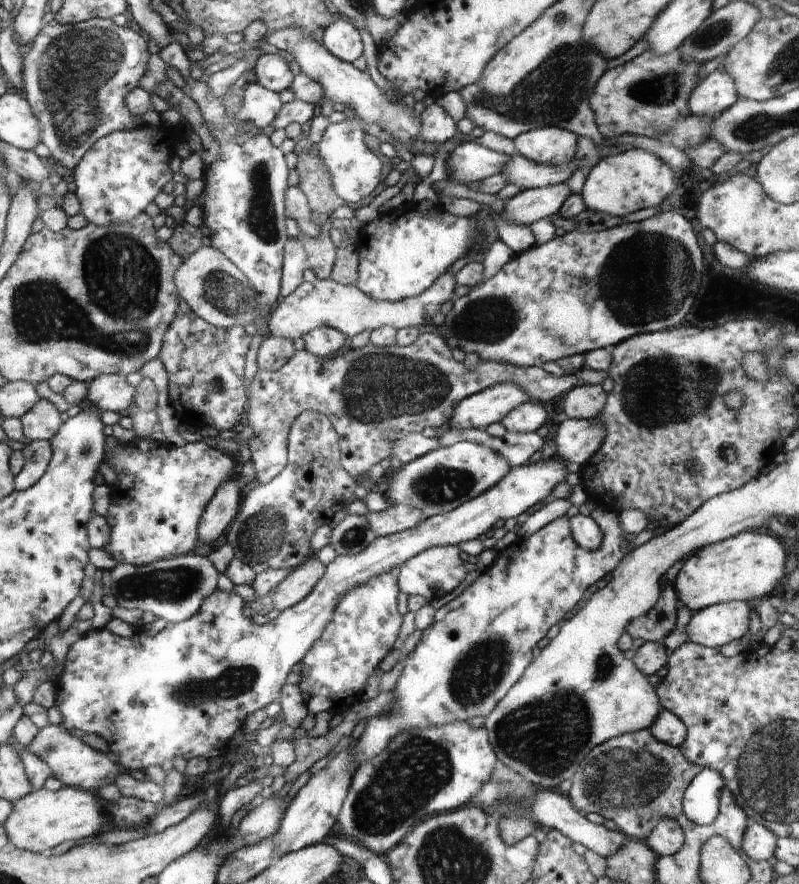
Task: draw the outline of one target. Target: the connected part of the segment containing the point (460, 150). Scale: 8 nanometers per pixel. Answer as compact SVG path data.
M464 142L451 152L446 167L454 180L466 185L500 173L509 158L474 142Z

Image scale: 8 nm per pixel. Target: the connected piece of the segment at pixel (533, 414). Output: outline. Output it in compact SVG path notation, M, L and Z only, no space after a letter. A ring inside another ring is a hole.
M530 400L513 408L502 420L507 431L515 433L536 433L546 423L548 414L542 403Z

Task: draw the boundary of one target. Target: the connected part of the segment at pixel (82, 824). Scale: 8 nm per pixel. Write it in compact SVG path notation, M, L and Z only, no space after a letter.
M64 787L57 791L40 789L28 793L13 803L14 810L3 825L8 840L18 849L45 853L63 842L88 840L100 832L104 816L92 792L78 787Z

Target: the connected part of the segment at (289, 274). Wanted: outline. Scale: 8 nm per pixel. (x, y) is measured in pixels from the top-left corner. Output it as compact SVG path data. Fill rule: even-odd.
M287 239L283 254L281 298L294 292L304 282L302 275L308 267L306 253L297 239Z

